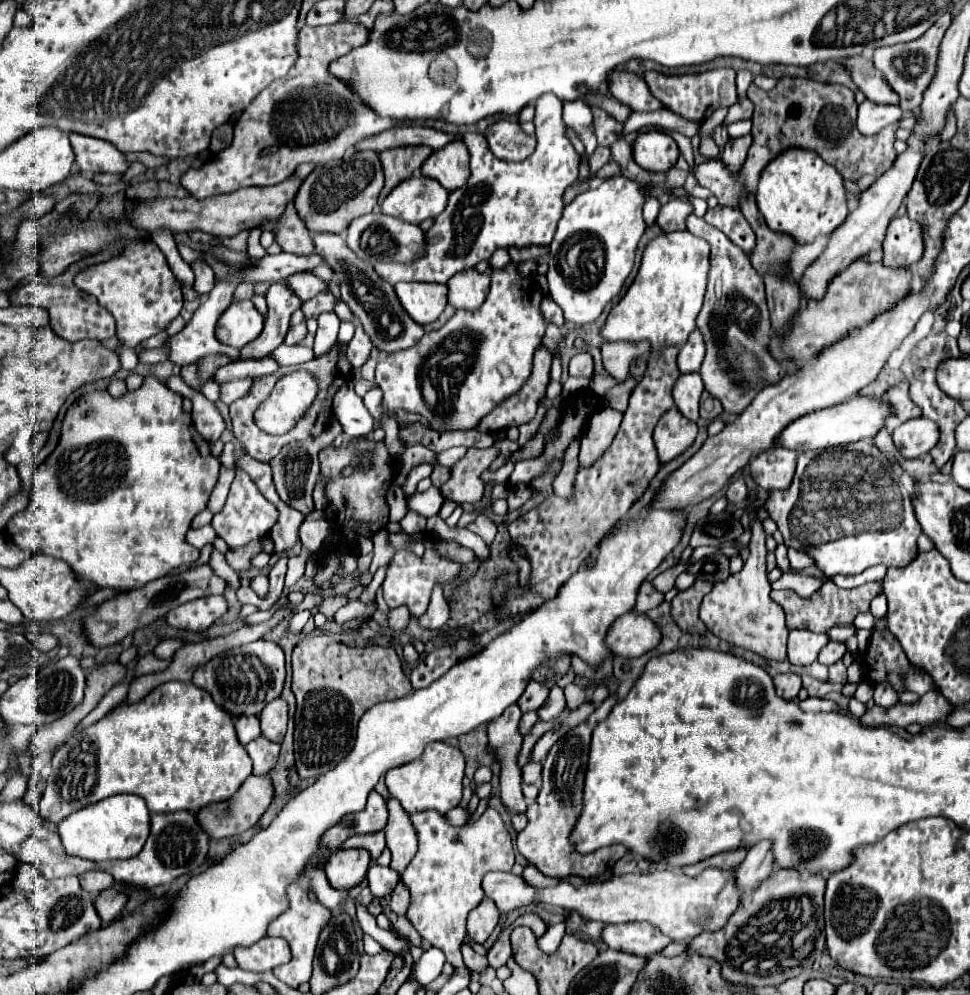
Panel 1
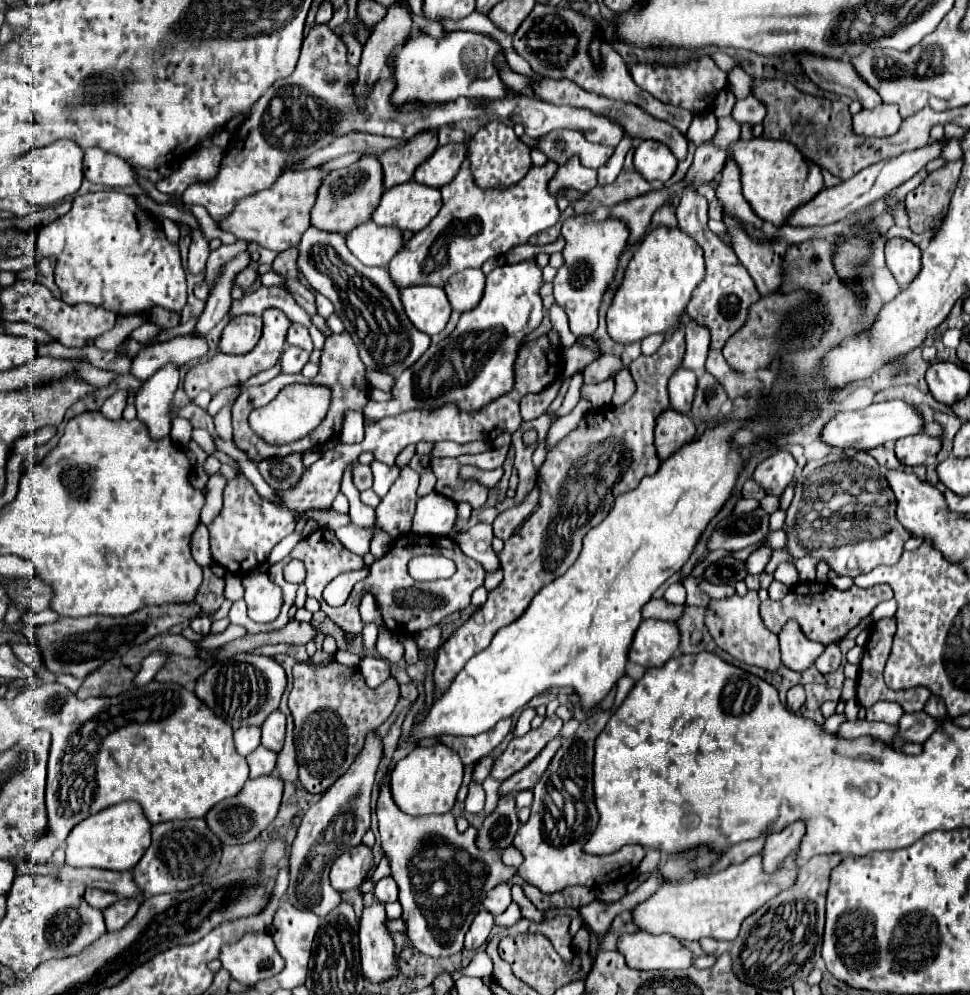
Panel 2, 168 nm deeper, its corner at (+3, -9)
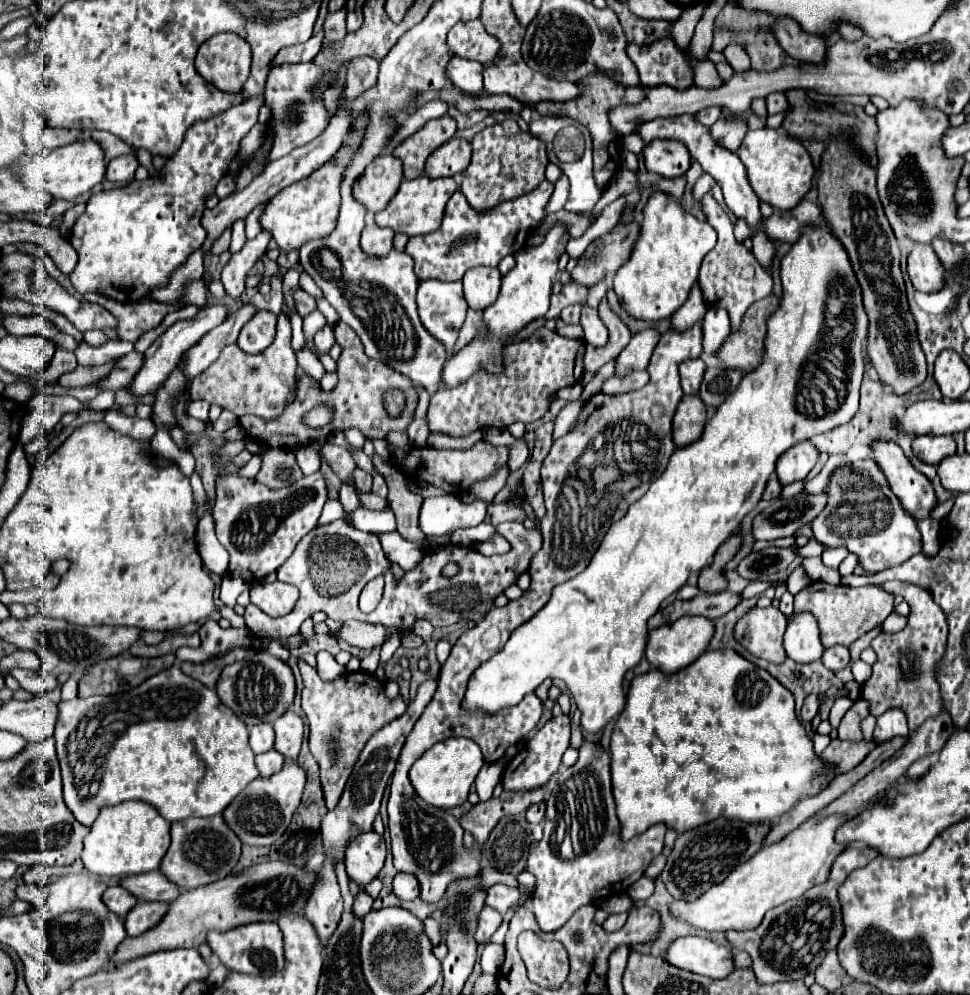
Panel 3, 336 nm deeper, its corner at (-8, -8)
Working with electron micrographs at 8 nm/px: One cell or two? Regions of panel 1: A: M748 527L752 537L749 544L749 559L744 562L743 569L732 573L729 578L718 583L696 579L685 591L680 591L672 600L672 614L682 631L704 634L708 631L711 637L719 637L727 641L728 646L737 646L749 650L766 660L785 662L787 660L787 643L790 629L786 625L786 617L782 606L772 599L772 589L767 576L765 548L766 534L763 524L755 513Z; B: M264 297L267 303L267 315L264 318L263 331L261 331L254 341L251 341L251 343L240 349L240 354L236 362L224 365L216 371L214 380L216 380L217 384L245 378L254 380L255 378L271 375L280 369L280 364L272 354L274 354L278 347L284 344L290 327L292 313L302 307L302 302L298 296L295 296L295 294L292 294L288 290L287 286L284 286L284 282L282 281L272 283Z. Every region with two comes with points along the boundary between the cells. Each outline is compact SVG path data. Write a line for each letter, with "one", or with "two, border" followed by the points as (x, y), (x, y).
A: two, border (713, 583), (699, 605), (699, 618), (707, 630)
B: two, border (271, 356), (254, 358), (237, 359)

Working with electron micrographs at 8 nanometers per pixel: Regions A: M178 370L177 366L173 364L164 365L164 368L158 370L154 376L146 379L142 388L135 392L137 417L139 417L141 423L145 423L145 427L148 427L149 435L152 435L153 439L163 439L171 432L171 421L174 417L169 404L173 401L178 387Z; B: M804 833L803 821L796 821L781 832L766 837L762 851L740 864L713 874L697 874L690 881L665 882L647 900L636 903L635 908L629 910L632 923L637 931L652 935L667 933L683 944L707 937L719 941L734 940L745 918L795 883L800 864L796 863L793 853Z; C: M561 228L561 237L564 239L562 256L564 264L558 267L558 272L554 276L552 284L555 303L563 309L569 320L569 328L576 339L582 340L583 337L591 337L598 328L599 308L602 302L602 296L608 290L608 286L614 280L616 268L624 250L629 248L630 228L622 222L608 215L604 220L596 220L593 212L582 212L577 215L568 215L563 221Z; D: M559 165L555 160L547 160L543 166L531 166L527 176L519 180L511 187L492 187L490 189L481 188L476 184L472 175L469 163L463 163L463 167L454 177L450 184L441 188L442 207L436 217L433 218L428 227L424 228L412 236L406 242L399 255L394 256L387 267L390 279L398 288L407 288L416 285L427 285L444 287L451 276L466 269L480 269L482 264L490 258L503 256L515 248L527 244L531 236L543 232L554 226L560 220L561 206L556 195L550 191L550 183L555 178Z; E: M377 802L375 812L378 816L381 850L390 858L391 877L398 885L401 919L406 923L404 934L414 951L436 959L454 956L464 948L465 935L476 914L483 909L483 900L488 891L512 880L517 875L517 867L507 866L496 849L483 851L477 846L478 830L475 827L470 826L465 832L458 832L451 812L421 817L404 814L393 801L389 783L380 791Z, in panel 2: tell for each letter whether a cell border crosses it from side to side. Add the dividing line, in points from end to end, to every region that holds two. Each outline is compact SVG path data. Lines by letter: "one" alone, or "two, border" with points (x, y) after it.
A: one
B: two, border (760, 853), (761, 865), (766, 872), (773, 872), (792, 855)
C: one
D: one
E: one

